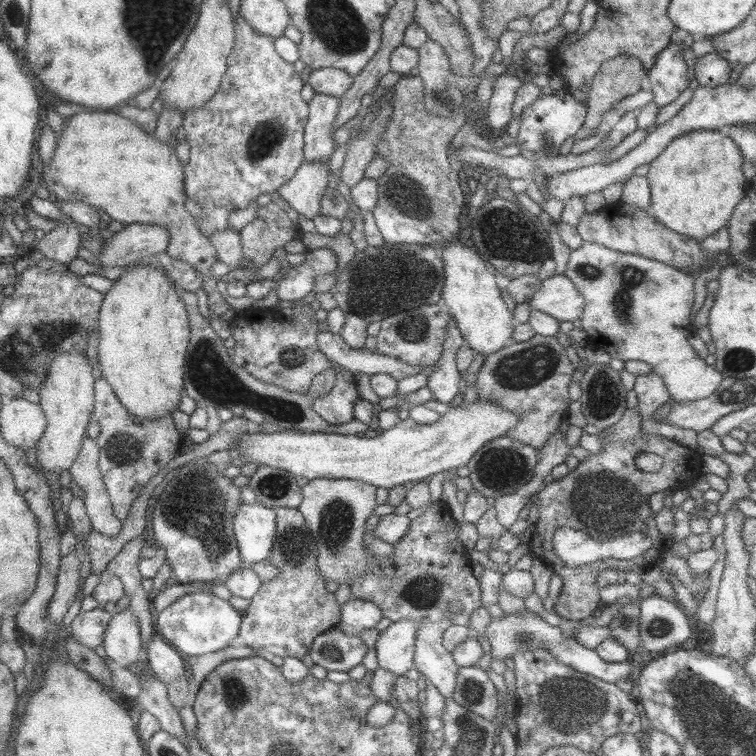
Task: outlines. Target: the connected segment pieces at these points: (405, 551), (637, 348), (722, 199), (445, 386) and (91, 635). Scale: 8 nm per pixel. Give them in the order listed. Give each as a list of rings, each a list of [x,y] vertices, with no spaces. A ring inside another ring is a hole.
[[[446,504],[427,507],[420,516],[410,521],[410,527],[400,541],[394,543],[392,555],[381,557],[382,563],[374,565],[370,571],[364,575],[356,577],[352,581],[351,594],[355,599],[372,602],[382,610],[384,618],[390,618],[392,622],[401,620],[412,620],[418,622],[416,631],[415,653],[413,656],[413,666],[424,675],[430,684],[434,685],[444,698],[453,698],[456,689],[457,672],[459,666],[454,662],[453,655],[443,647],[442,639],[444,631],[450,625],[460,625],[470,628],[470,617],[474,610],[482,605],[479,579],[473,574],[471,552],[469,547],[460,540],[458,536],[461,524],[452,518]],[[451,603],[459,603],[461,610],[451,614],[449,607]]]
[[[591,242],[571,249],[563,274],[584,297],[580,322],[588,333],[585,343],[589,347],[603,350],[611,359],[645,363],[661,378],[674,402],[707,398],[720,387],[723,375],[696,354],[685,330],[691,323],[695,276],[642,255],[616,252]]]
[[[700,130],[674,138],[650,163],[645,177],[651,190],[648,214],[684,237],[701,241],[727,226],[750,182],[742,173],[744,158],[724,131]]]
[[[451,318],[440,359],[434,365],[434,372],[428,376],[425,387],[432,394],[432,401],[440,402],[442,406],[450,406],[454,397],[463,391],[463,381],[455,359],[464,344],[464,338],[458,331],[455,320]]]
[[[102,607],[79,612],[68,630],[80,644],[94,649],[104,642],[104,631],[106,631],[111,618],[112,613],[105,611]]]

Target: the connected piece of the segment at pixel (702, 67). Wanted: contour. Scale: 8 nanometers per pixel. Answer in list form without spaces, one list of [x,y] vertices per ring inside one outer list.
[[[717,52],[708,53],[701,56],[695,66],[695,80],[699,86],[720,86],[729,80],[731,68],[722,55]]]

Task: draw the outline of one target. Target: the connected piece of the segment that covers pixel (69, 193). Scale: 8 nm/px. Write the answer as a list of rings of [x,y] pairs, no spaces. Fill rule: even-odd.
[[[80,109],[70,119],[57,135],[56,148],[52,152],[50,162],[44,164],[42,178],[45,178],[47,189],[55,202],[82,201],[96,210],[104,210],[111,220],[117,220],[124,225],[141,224],[164,226],[170,230],[170,241],[166,254],[194,267],[202,275],[203,289],[209,298],[209,308],[218,320],[230,321],[230,308],[226,299],[216,289],[218,278],[210,274],[210,267],[217,261],[216,249],[210,239],[202,234],[196,220],[186,206],[187,196],[184,194],[184,165],[176,156],[170,144],[158,141],[154,134],[148,134],[136,122],[123,118],[118,112],[94,111]]]

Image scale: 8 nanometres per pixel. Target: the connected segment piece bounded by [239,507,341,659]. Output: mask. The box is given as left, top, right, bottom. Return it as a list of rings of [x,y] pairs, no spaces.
[[[276,507],[273,510],[276,514],[276,535],[267,561],[276,566],[280,573],[274,579],[263,582],[258,592],[250,599],[248,608],[242,612],[239,635],[244,639],[244,646],[256,650],[256,655],[259,657],[290,656],[302,659],[309,653],[314,638],[339,627],[341,608],[334,593],[326,589],[324,577],[318,571],[316,543],[313,534],[306,526],[305,518],[297,508]]]

